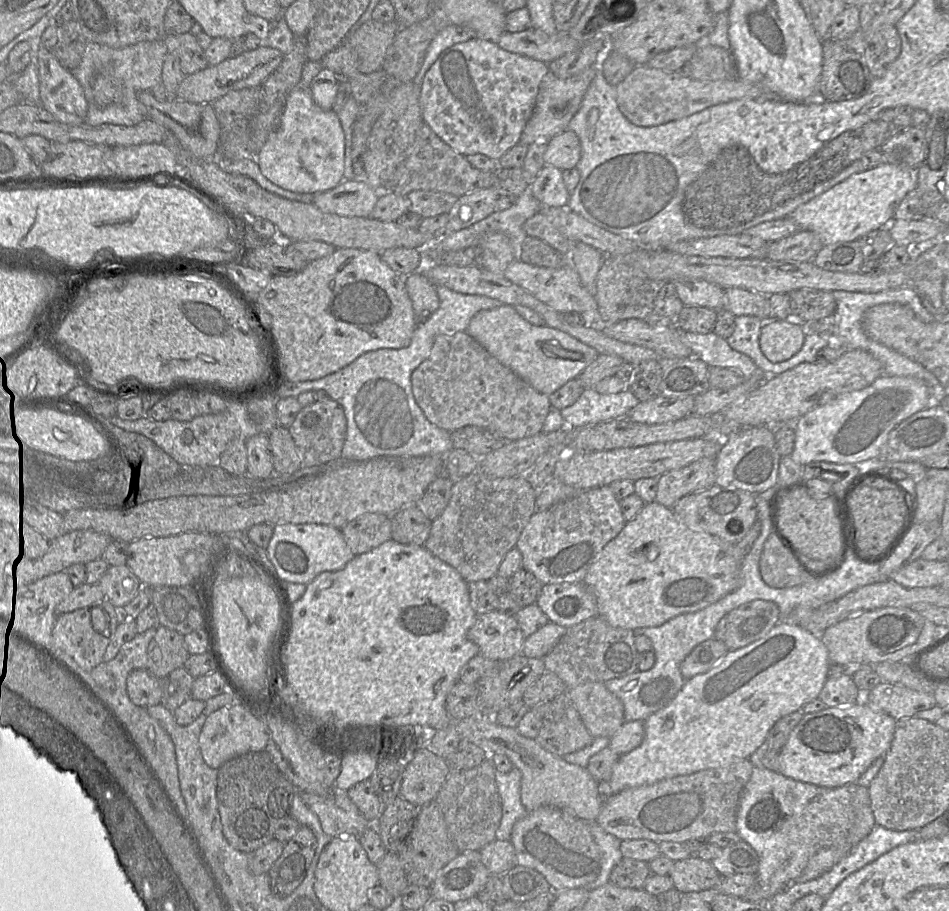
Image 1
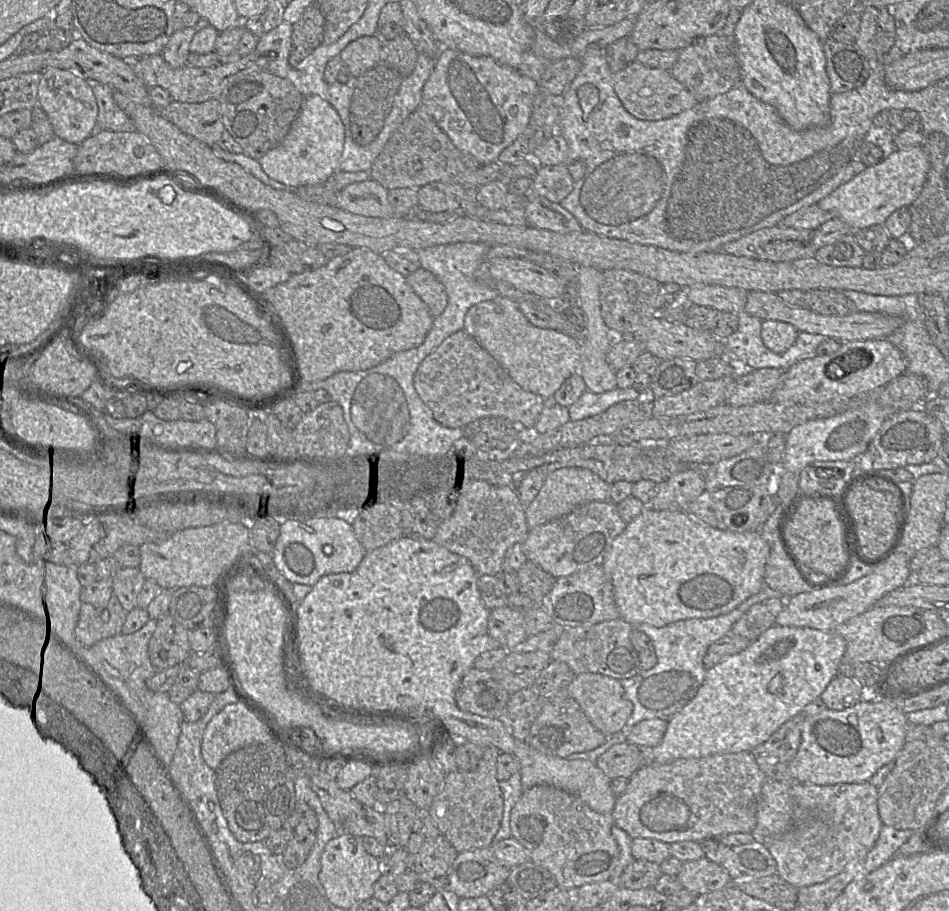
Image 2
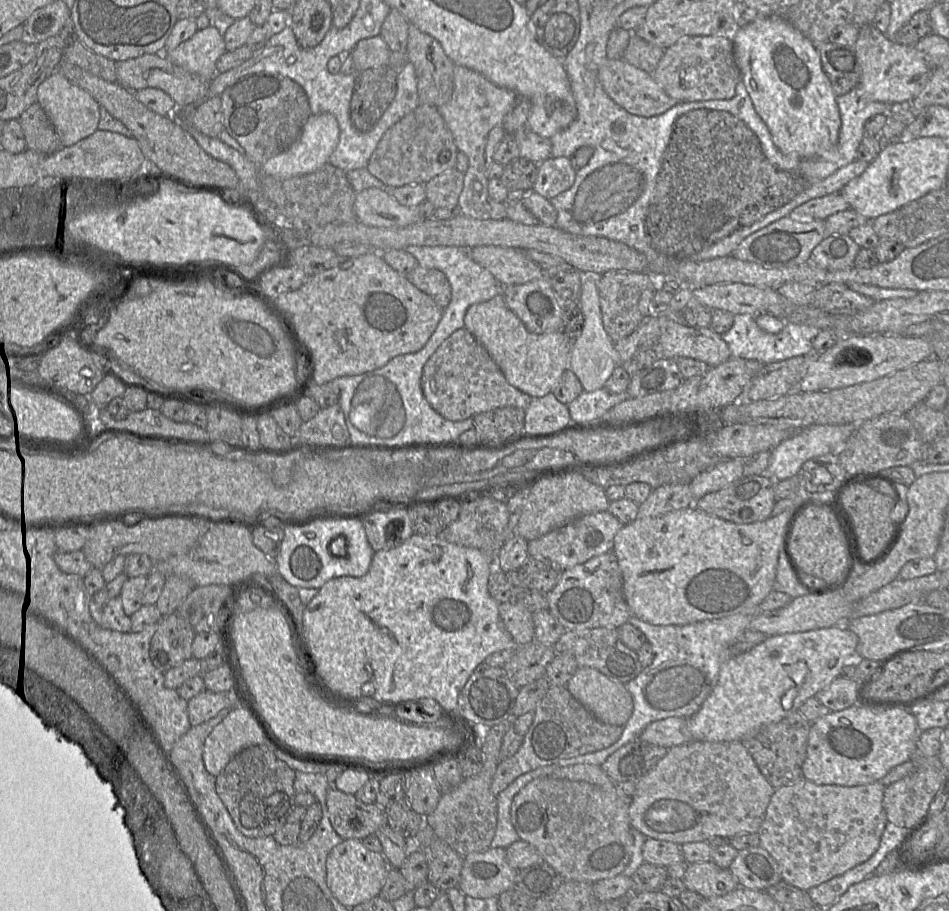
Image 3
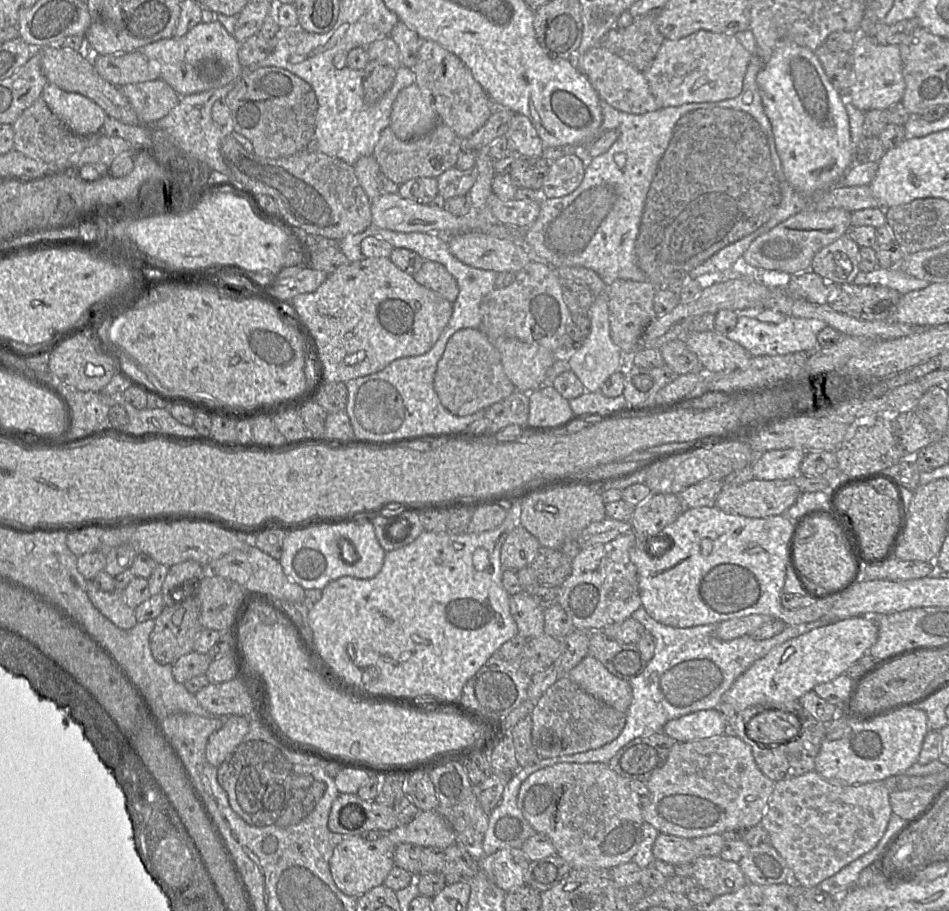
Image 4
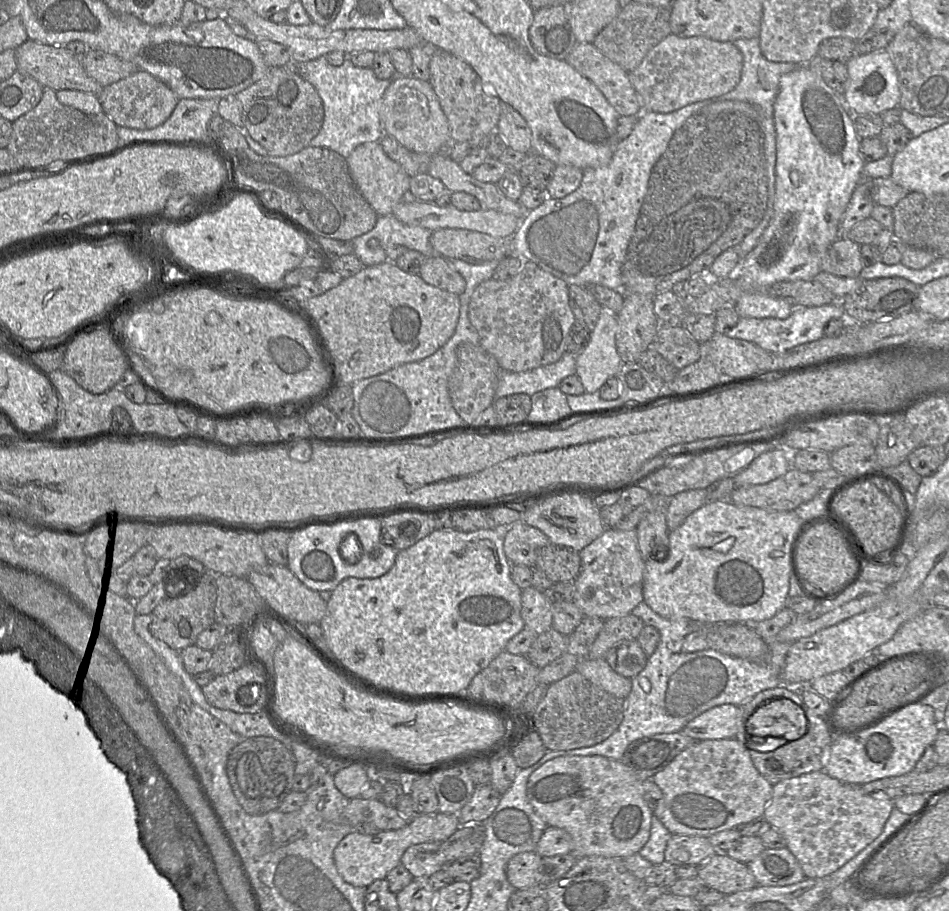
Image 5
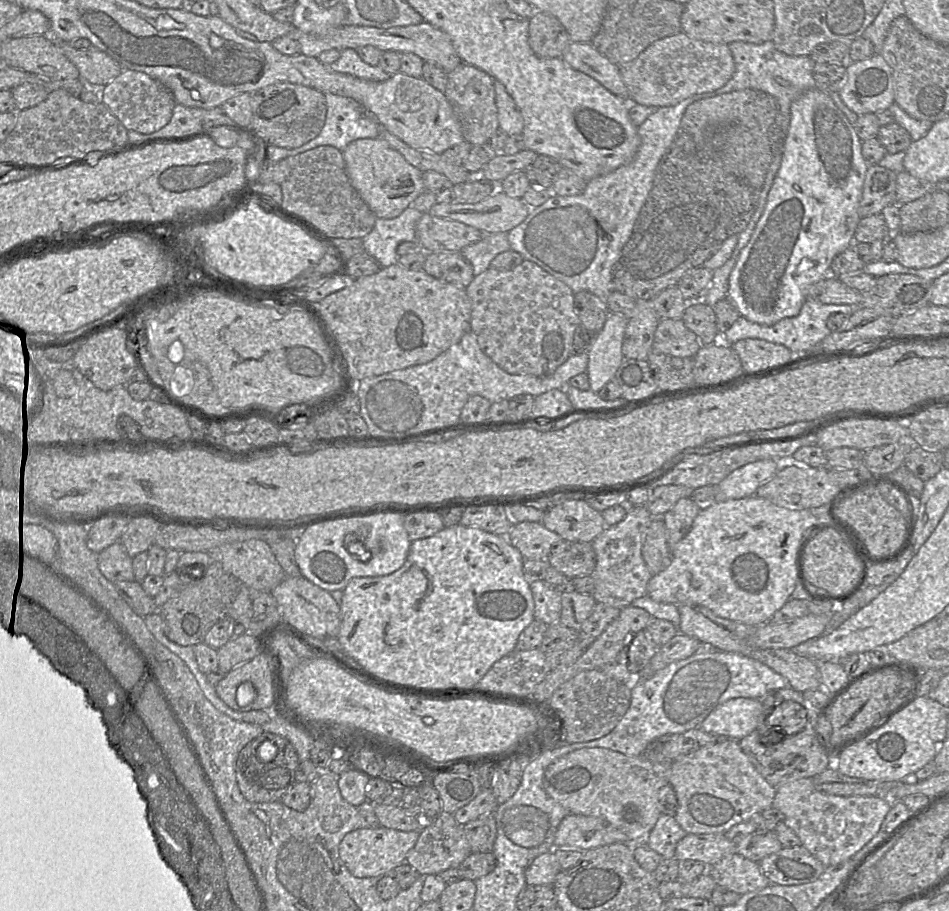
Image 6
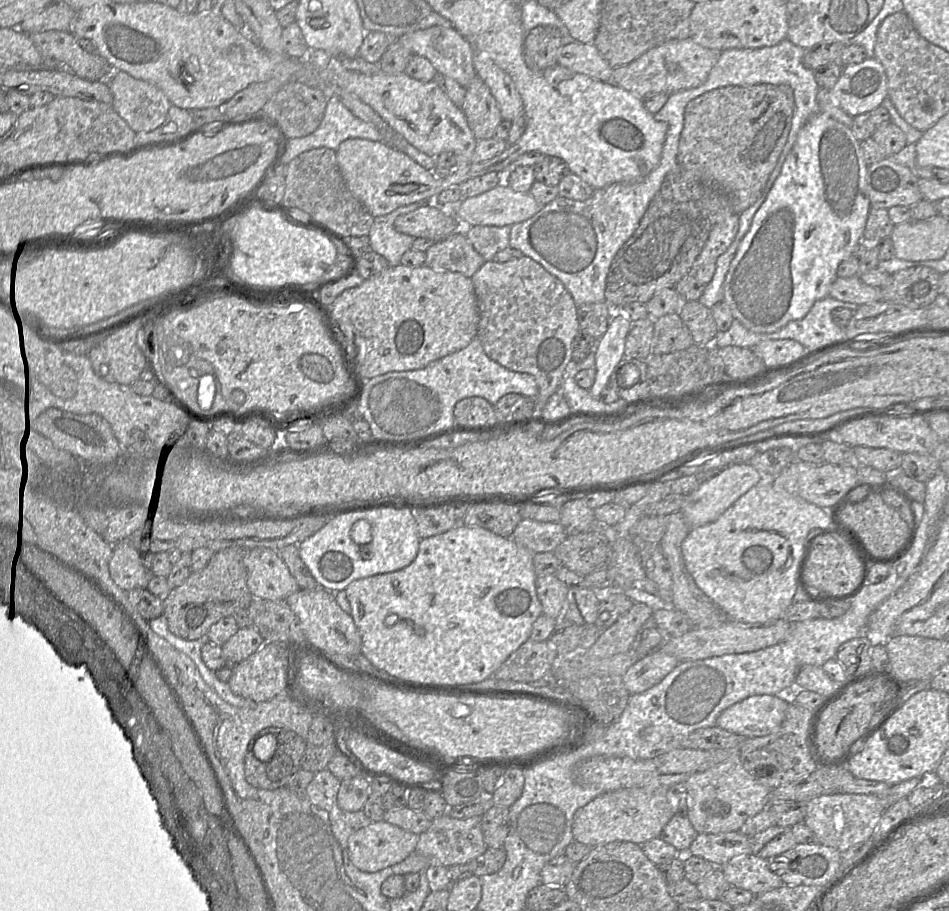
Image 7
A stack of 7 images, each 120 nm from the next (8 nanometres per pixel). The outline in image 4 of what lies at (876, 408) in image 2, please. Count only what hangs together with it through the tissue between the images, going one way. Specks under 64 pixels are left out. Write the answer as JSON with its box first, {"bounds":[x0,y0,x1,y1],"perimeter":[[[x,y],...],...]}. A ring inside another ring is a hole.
{"bounds":[752,448,805,480],"perimeter":[[[789,448],[757,454],[752,464],[753,477],[758,480],[794,479],[799,474],[805,453],[801,449]]]}

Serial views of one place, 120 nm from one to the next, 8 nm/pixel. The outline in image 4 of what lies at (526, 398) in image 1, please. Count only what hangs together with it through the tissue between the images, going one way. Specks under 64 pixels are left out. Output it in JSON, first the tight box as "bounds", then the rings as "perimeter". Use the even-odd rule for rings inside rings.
{"bounds":[433,329,515,416],"perimeter":[[[480,329],[456,331],[447,341],[433,382],[442,406],[455,416],[471,415],[508,397],[515,391],[505,375],[498,350]]]}

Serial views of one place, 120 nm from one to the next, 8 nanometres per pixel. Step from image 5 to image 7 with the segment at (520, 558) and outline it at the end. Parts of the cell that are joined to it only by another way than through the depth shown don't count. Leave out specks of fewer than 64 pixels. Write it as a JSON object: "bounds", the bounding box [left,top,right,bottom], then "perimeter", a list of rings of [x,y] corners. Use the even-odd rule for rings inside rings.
{"bounds":[511,519,567,554],"perimeter":[[[522,519],[515,527],[511,539],[535,554],[553,552],[567,535],[565,528],[559,522]]]}

